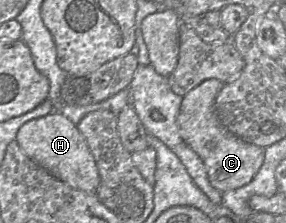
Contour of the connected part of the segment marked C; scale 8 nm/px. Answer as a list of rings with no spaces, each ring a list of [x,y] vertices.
[[[217,79],[203,81],[183,96],[177,116],[179,135],[201,158],[211,186],[221,193],[240,188],[251,182],[265,158],[264,148],[238,138],[218,120],[215,113],[215,98],[223,86],[224,83]]]

